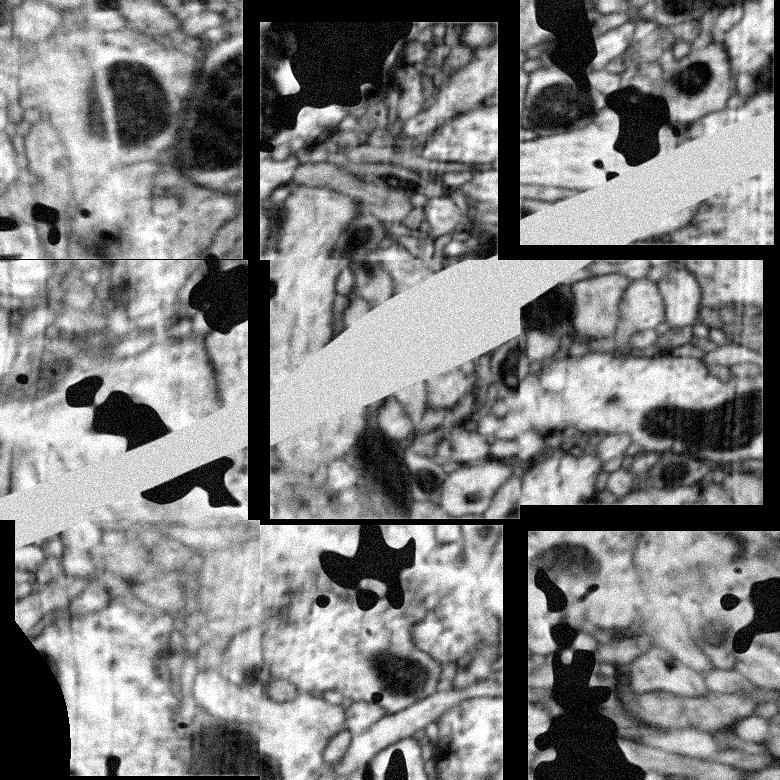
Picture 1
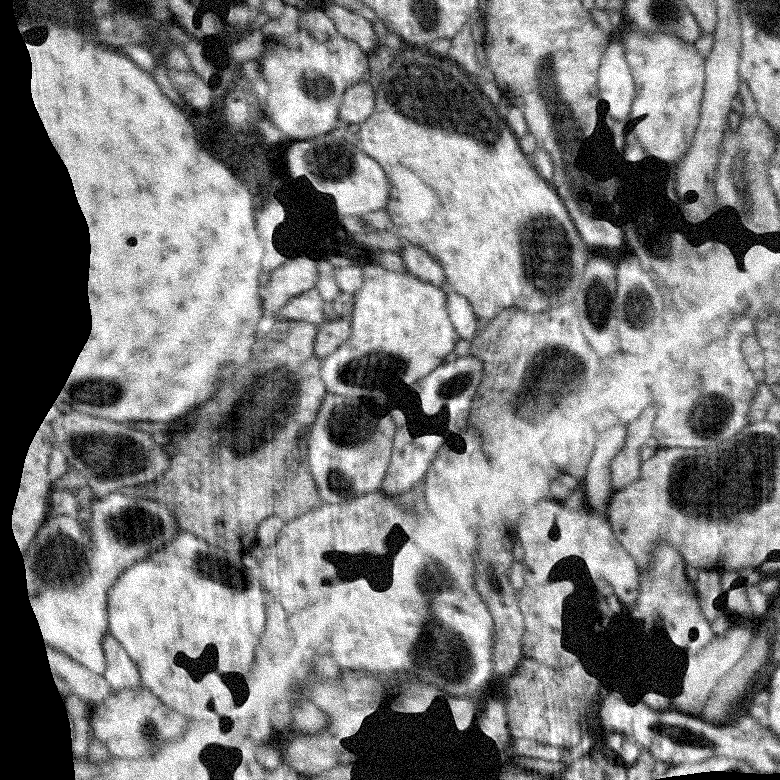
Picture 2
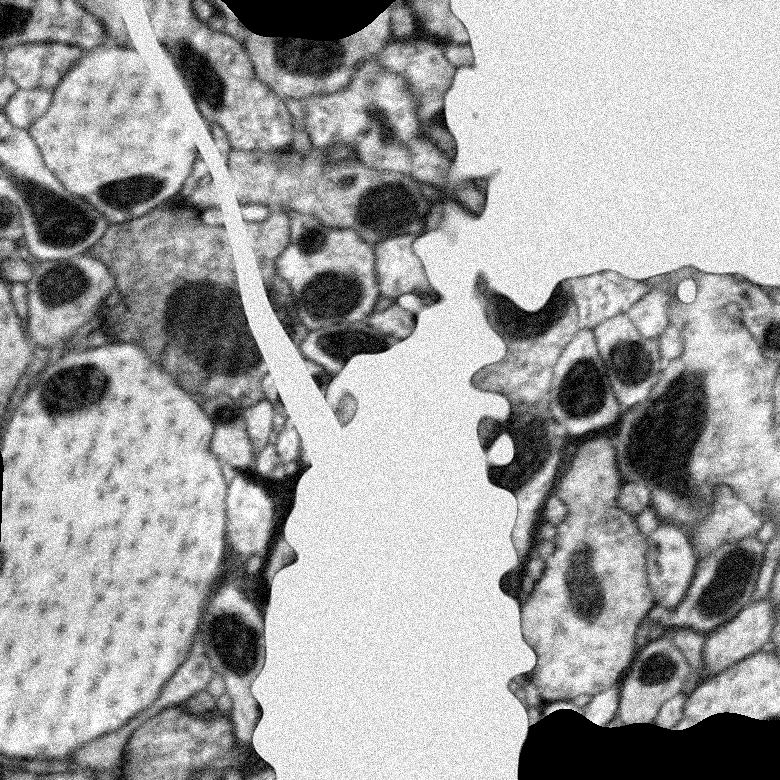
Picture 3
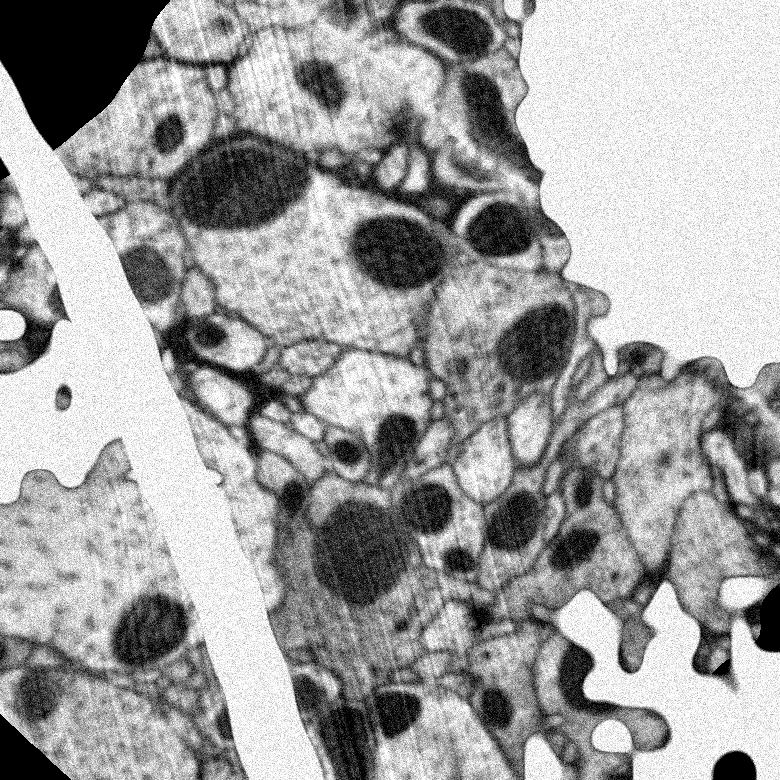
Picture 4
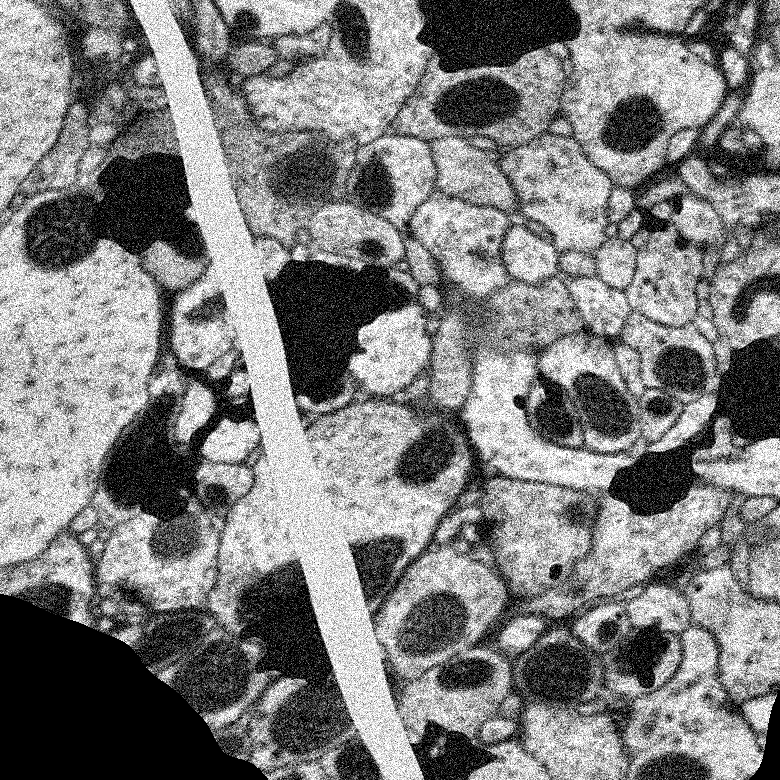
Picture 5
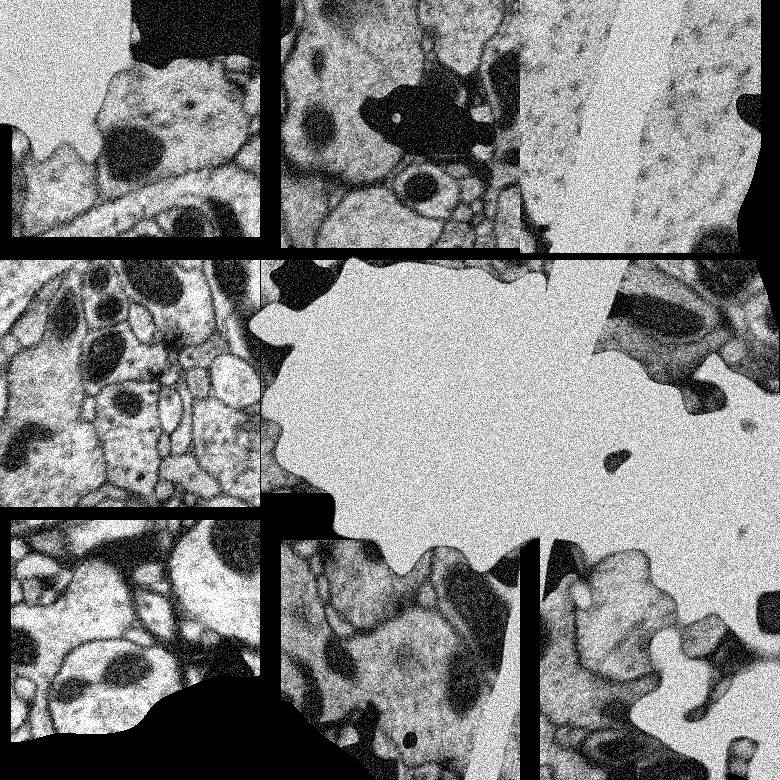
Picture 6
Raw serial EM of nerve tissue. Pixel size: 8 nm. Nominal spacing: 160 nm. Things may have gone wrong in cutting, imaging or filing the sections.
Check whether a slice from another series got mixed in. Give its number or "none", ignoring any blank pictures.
1

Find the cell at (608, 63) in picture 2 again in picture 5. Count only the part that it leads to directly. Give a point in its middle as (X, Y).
(516, 635)

